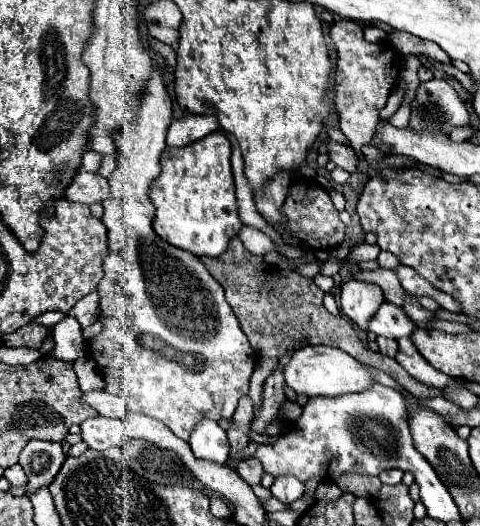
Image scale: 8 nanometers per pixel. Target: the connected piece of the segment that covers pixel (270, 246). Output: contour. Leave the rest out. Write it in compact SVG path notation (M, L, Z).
M244 225L244 227L240 229L238 237L242 239L244 247L246 247L250 253L256 253L256 255L266 255L266 253L270 253L270 251L276 249L276 243L274 243L268 235L264 235L262 231L258 231L258 229L254 229L254 227L246 227L246 225Z

